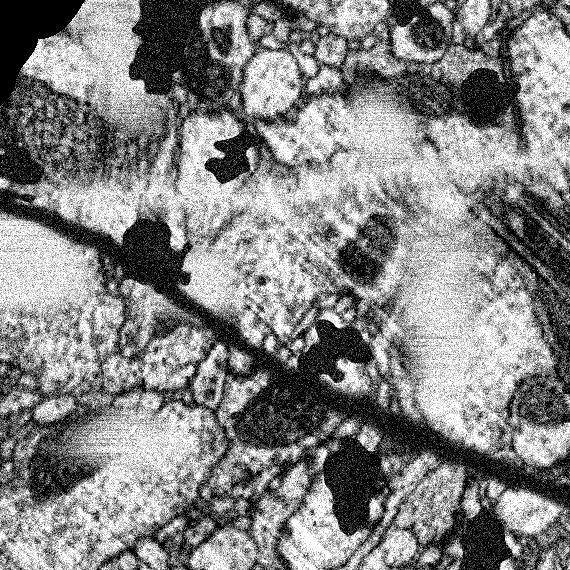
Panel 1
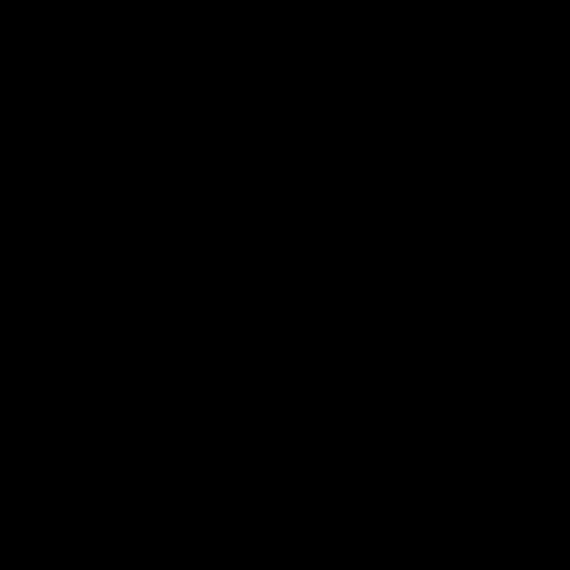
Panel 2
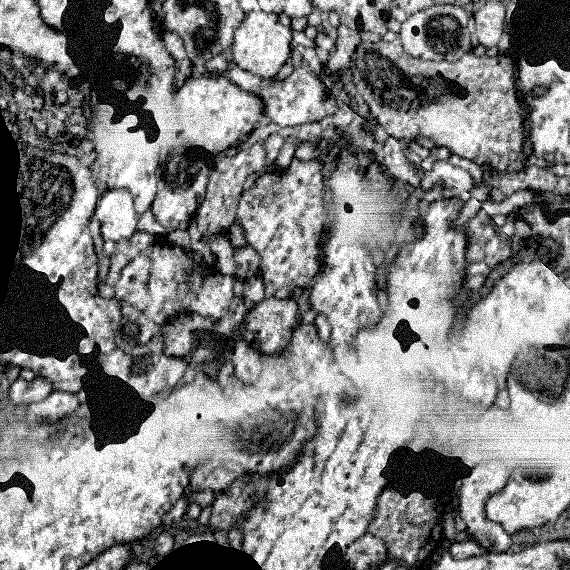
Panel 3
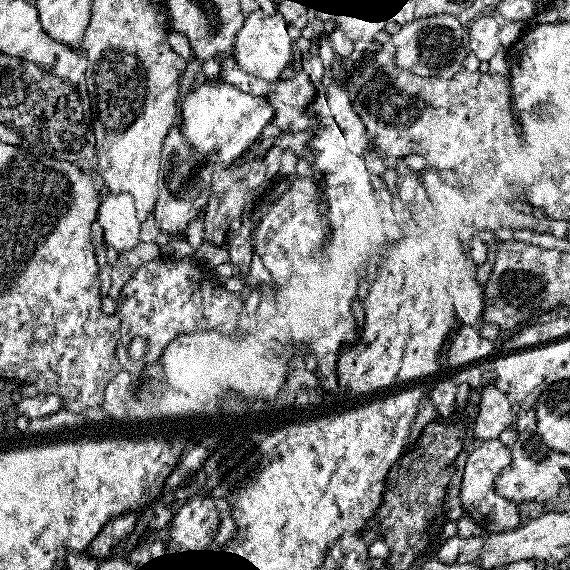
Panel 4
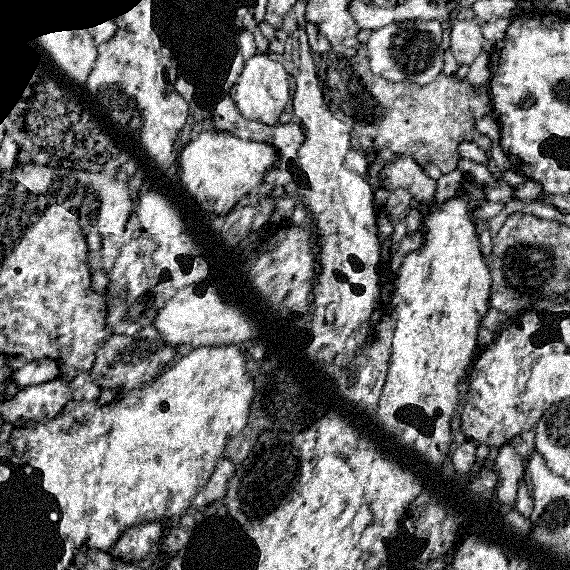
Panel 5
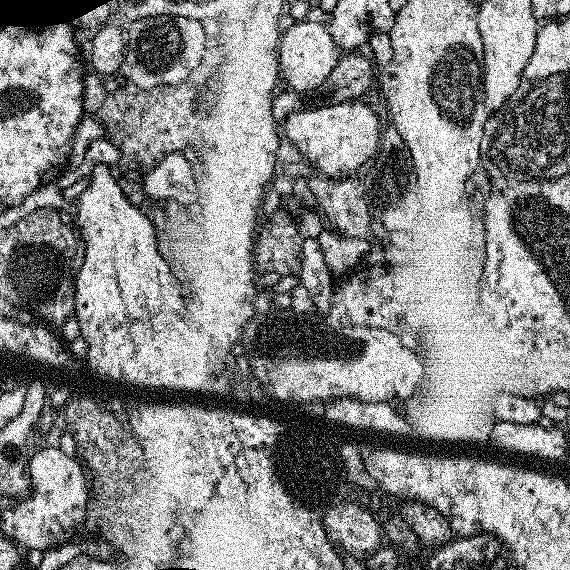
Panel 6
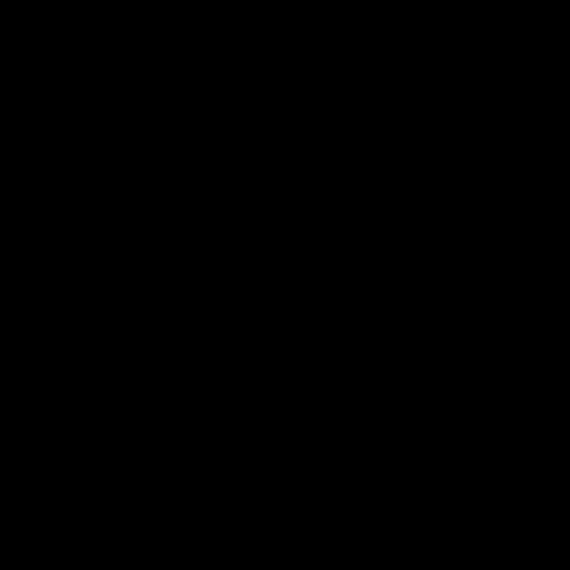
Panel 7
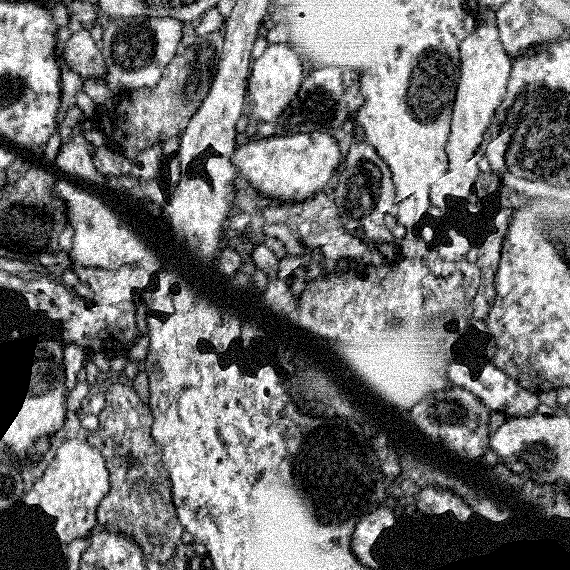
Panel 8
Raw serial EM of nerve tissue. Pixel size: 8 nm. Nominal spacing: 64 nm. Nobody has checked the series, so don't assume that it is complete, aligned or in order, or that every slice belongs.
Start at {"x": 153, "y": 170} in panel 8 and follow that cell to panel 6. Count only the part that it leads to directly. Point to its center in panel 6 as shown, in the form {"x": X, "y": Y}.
{"x": 172, "y": 179}

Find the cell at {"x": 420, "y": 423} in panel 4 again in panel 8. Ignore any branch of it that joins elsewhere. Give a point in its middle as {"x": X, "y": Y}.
{"x": 141, "y": 384}

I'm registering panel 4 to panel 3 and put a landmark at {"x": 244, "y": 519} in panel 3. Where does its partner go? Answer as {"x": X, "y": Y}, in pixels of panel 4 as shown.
{"x": 243, "y": 483}

